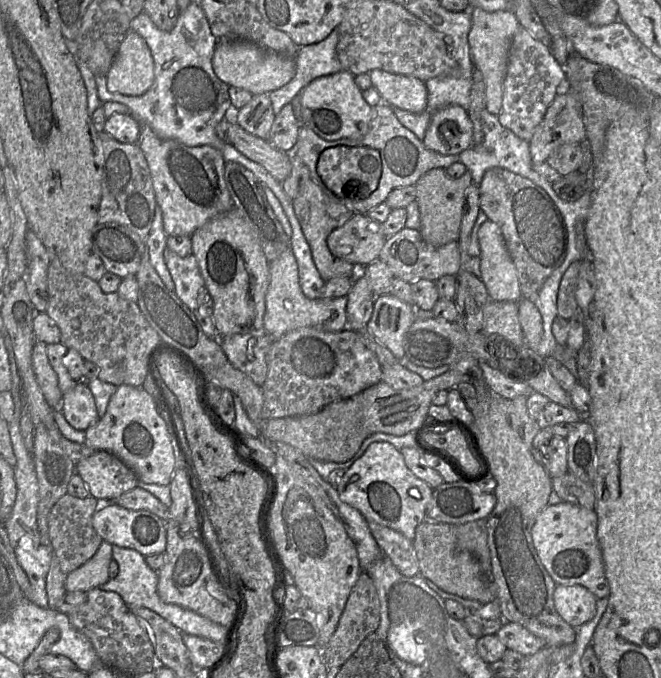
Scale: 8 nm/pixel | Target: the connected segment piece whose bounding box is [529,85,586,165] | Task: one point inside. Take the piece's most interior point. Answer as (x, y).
(563, 123)

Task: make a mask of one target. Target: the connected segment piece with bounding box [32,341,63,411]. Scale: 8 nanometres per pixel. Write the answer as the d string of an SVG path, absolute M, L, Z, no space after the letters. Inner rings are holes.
M36 341L32 352L33 369L47 403L55 411L61 411L63 393L59 389L58 376L48 360L46 345L43 341Z

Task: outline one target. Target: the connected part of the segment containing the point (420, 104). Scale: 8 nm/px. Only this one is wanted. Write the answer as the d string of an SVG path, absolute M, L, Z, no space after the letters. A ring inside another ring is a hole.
M379 69L372 70L369 76L382 101L392 108L412 113L421 113L426 109L427 88L424 81Z

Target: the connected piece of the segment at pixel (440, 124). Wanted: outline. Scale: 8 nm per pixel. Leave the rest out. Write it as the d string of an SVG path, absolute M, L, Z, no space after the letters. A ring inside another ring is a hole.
M447 105L431 117L424 146L443 155L459 155L473 145L473 124L467 110L459 105Z

